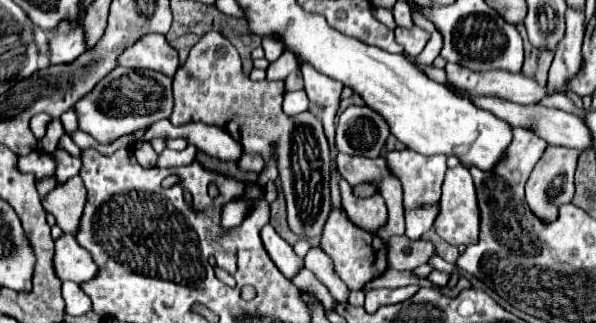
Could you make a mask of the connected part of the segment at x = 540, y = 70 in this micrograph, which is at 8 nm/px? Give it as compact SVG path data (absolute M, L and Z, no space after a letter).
M523 23L517 25L516 28L523 39L524 51L526 51L522 73L534 75L536 79L540 79L540 83L544 83L544 79L548 75L548 69L550 69L550 63L552 63L552 53L548 49L536 49L534 45L530 45Z

